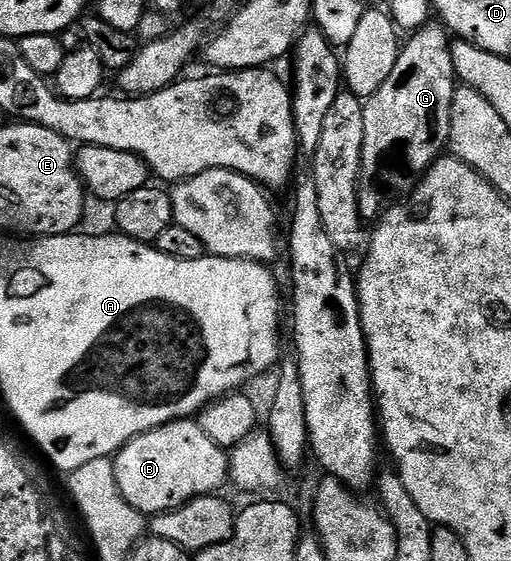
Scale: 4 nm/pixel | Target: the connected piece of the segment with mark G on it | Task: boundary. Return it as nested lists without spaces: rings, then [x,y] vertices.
[[[429,21],[419,30],[411,32],[412,39],[403,44],[400,55],[390,69],[385,83],[367,96],[363,104],[365,113],[365,140],[362,143],[360,180],[357,189],[357,205],[361,216],[372,221],[384,214],[389,205],[409,194],[420,182],[425,171],[441,158],[448,146],[452,102],[456,96],[458,80],[451,64],[450,35],[439,22]]]

